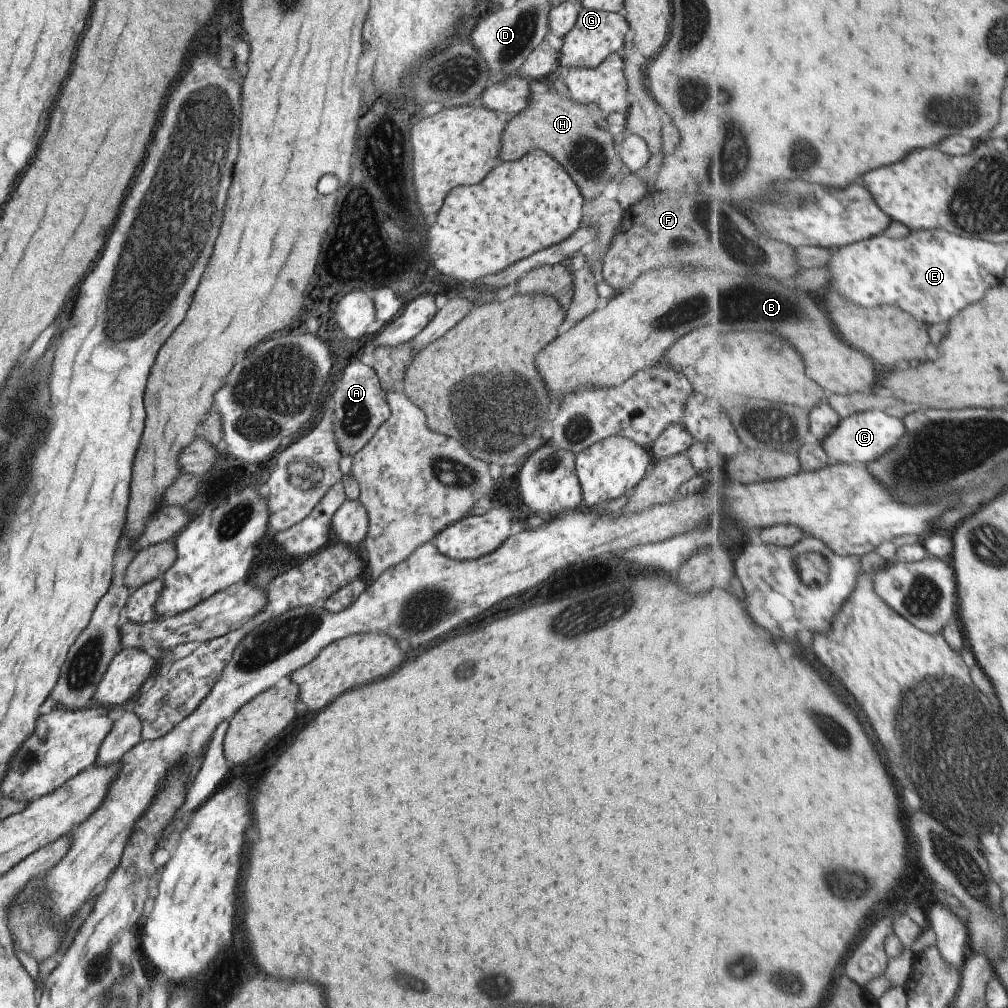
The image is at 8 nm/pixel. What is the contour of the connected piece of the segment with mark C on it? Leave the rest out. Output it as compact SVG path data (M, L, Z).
M880 408L873 411L857 412L849 418L842 418L835 430L831 430L829 436L819 443L825 449L828 456L837 463L859 463L869 464L885 456L885 452L891 452L893 448L898 448L899 438L907 434L907 426L903 419L899 419L889 414L885 414Z

